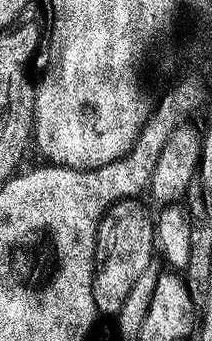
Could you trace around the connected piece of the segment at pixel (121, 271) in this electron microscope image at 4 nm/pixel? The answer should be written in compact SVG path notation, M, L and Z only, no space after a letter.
M136 198L120 200L100 219L96 231L96 277L92 280L97 313L112 317L121 313L136 283L152 264L152 251L158 248L154 216L140 202Z

